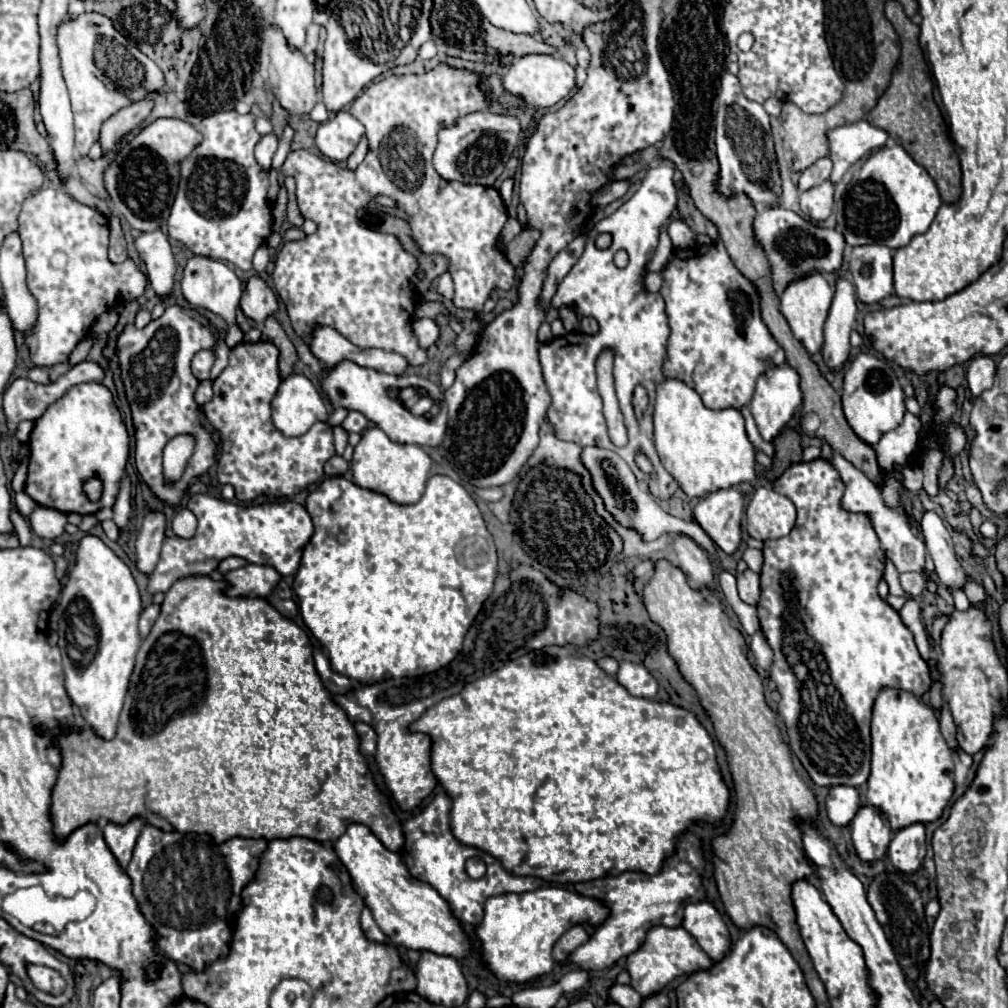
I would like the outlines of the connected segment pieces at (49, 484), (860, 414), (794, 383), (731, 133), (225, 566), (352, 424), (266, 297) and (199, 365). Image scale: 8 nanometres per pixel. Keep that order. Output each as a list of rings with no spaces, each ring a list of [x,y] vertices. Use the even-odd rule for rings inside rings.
[[[80,383],[66,391],[62,399],[58,399],[54,405],[46,409],[46,413],[34,423],[34,431],[30,435],[28,447],[30,447],[30,459],[28,459],[28,481],[26,481],[26,493],[42,507],[52,507],[62,513],[80,513],[80,515],[92,515],[102,507],[112,507],[118,495],[120,477],[124,475],[126,461],[128,461],[128,445],[130,437],[126,431],[126,425],[122,421],[122,415],[112,399],[112,393],[102,383]],[[98,473],[104,481],[104,495],[98,503],[90,503],[82,493],[82,481],[90,475]]]
[[[858,353],[854,357],[854,361],[850,363],[850,367],[844,375],[842,407],[844,407],[844,415],[850,423],[850,427],[854,429],[854,433],[868,445],[876,445],[886,431],[898,427],[906,413],[902,387],[894,379],[890,365],[870,353]]]
[[[788,363],[770,367],[766,373],[762,373],[758,377],[754,397],[750,401],[750,411],[754,415],[754,421],[756,421],[756,425],[760,429],[762,439],[764,441],[772,441],[778,435],[778,431],[792,419],[792,415],[800,407],[800,403],[802,403],[800,377],[798,377],[798,373]]]
[[[724,73],[720,87],[720,107],[716,121],[716,153],[720,161],[718,191],[722,195],[746,193],[752,203],[762,203],[768,207],[778,205],[780,175],[774,157],[774,143],[770,135],[768,113],[760,103],[750,101],[740,87],[740,81],[732,73]]]
[[[230,557],[230,559],[224,559],[224,561],[218,565],[218,571],[228,573],[228,571],[240,569],[240,567],[244,567],[244,565],[246,565],[246,561],[244,561],[244,559],[240,559],[240,557]]]
[[[350,411],[348,413],[348,417],[344,419],[344,423],[342,423],[342,427],[348,431],[348,433],[362,433],[364,431],[364,427],[368,425],[368,419],[362,415],[362,413],[356,413],[356,411]]]
[[[252,277],[246,283],[244,295],[240,299],[240,307],[246,317],[250,317],[262,325],[266,321],[266,317],[270,317],[278,311],[278,299],[276,299],[274,291],[260,277]]]
[[[198,351],[194,355],[194,359],[192,359],[192,373],[196,375],[198,381],[208,379],[212,363],[214,363],[214,353],[212,351]]]

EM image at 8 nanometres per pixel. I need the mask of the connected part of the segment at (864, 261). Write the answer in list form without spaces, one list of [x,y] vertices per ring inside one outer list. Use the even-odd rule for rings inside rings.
[[[860,245],[852,249],[852,283],[862,303],[880,303],[892,293],[892,251],[886,245]]]

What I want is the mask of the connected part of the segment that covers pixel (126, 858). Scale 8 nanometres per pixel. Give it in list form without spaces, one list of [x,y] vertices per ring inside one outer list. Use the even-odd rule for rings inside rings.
[[[132,819],[126,825],[112,825],[106,823],[102,833],[104,833],[104,841],[108,845],[108,849],[112,851],[112,855],[116,857],[116,861],[120,863],[122,869],[126,869],[126,865],[130,863],[134,845],[138,841],[138,833],[142,833],[142,819]]]

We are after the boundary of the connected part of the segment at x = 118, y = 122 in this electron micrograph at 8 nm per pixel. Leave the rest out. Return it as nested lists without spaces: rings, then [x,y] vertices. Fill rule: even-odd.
[[[146,93],[142,101],[134,101],[128,107],[122,107],[118,113],[114,113],[110,119],[104,121],[100,131],[100,143],[104,153],[112,151],[114,145],[120,141],[120,137],[130,133],[134,127],[138,127],[144,121],[144,117],[152,111],[156,97],[158,93]]]

